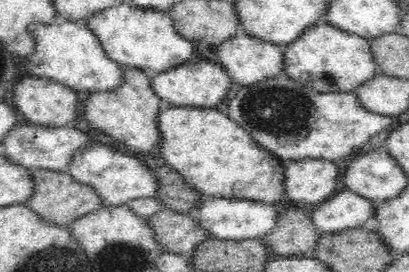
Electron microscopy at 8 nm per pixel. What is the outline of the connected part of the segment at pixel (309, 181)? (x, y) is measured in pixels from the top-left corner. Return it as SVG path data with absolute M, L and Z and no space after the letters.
M318 158L286 162L282 182L285 200L318 204L334 196L338 168L335 161Z

